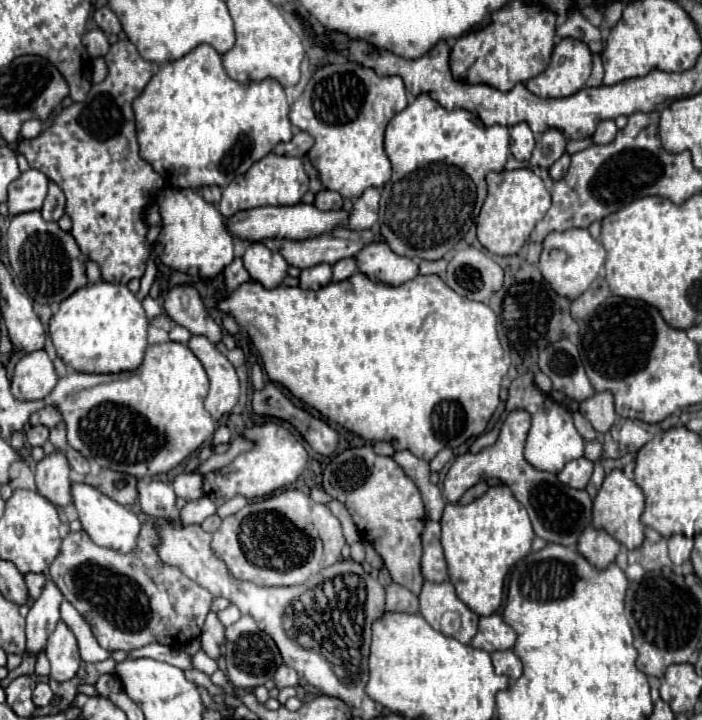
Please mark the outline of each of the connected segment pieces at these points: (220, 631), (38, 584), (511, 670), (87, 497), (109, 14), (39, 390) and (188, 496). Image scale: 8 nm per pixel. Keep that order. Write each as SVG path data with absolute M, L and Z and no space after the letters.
M210 612L204 628L202 628L202 650L212 658L218 660L220 658L220 646L224 642L224 626L218 622L216 614Z
M26 574L24 580L26 580L26 588L28 588L28 598L36 600L40 596L44 582L46 582L46 576L44 574Z
M502 650L502 652L492 652L492 664L496 674L504 674L510 678L510 682L518 680L522 676L522 662L512 650Z
M72 484L72 496L74 496L74 506L78 510L84 532L98 546L104 546L104 548L110 548L110 550L116 550L122 554L128 554L136 548L142 524L130 508L114 502L112 498L108 498L106 494L102 494L100 490L96 490L94 486L88 486L88 484Z
M104 6L104 8L100 8L100 10L94 12L94 22L96 22L106 34L120 34L120 30L122 30L116 14L114 14L108 6Z
M44 350L26 354L18 360L12 376L12 394L16 400L44 400L56 386L58 376Z
M190 472L190 474L180 474L174 478L172 488L176 492L176 496L184 498L184 500L196 500L200 498L202 492L202 474L200 472Z

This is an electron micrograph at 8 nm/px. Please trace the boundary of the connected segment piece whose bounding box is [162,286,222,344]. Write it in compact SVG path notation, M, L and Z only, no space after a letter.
M172 286L162 290L162 310L170 316L174 324L188 328L190 334L202 334L212 344L220 342L222 330L208 316L194 286Z

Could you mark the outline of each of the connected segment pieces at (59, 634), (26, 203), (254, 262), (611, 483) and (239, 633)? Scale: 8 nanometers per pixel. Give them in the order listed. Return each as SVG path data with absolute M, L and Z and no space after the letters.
M60 620L54 632L48 636L46 648L44 648L48 660L50 660L50 678L64 682L76 676L76 670L80 666L80 654L78 654L78 642L72 630Z
M36 168L22 172L22 176L8 188L10 216L40 210L48 194L48 184L48 176Z
M262 242L248 244L248 248L242 256L242 262L244 262L244 268L248 270L250 278L254 282L262 284L264 288L280 286L288 272L288 264L280 256L280 252L268 250Z
M612 470L604 478L604 484L594 498L594 508L592 508L594 528L606 530L614 540L618 540L626 548L634 550L644 540L644 524L640 520L642 512L644 512L644 494L638 488L638 484L632 478L628 478L622 470Z
M240 616L238 622L226 628L226 670L228 678L236 688L256 688L270 680L276 668L282 664L282 656L274 640L258 628L250 616Z

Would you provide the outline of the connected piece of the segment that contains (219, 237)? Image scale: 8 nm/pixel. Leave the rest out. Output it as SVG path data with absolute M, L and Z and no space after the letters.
M168 186L158 196L160 198L156 202L160 206L162 232L156 244L162 244L162 264L188 276L216 278L234 260L232 236L224 226L224 216L212 204L204 202L204 198L196 194L192 188Z

